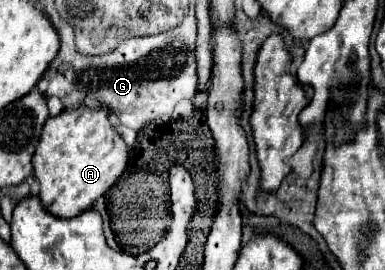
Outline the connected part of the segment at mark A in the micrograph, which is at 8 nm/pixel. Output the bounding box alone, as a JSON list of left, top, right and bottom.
[34,107,128,219]

